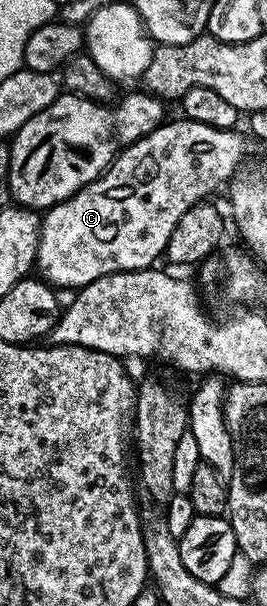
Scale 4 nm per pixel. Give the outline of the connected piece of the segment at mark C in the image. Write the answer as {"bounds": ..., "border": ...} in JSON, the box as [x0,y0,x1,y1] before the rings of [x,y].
{"bounds":[35,119,245,291],"border":[[[187,119],[179,120],[165,120],[163,125],[158,126],[154,131],[150,131],[150,135],[138,139],[132,145],[125,145],[120,150],[119,155],[112,160],[112,164],[101,173],[98,179],[94,179],[86,187],[79,189],[73,197],[52,206],[51,209],[43,214],[40,223],[40,242],[36,252],[35,268],[38,270],[38,273],[40,269],[39,276],[47,281],[49,285],[79,291],[84,286],[94,283],[94,279],[105,277],[111,273],[129,273],[135,269],[146,269],[155,266],[157,264],[156,260],[165,256],[170,235],[174,231],[174,227],[178,227],[182,215],[186,215],[186,211],[190,211],[190,207],[194,207],[201,204],[205,199],[211,198],[208,197],[211,193],[218,192],[220,188],[223,190],[231,182],[232,178],[236,176],[238,170],[245,164],[244,141],[239,137],[239,132],[236,129],[206,127],[206,123],[198,123]]]}

